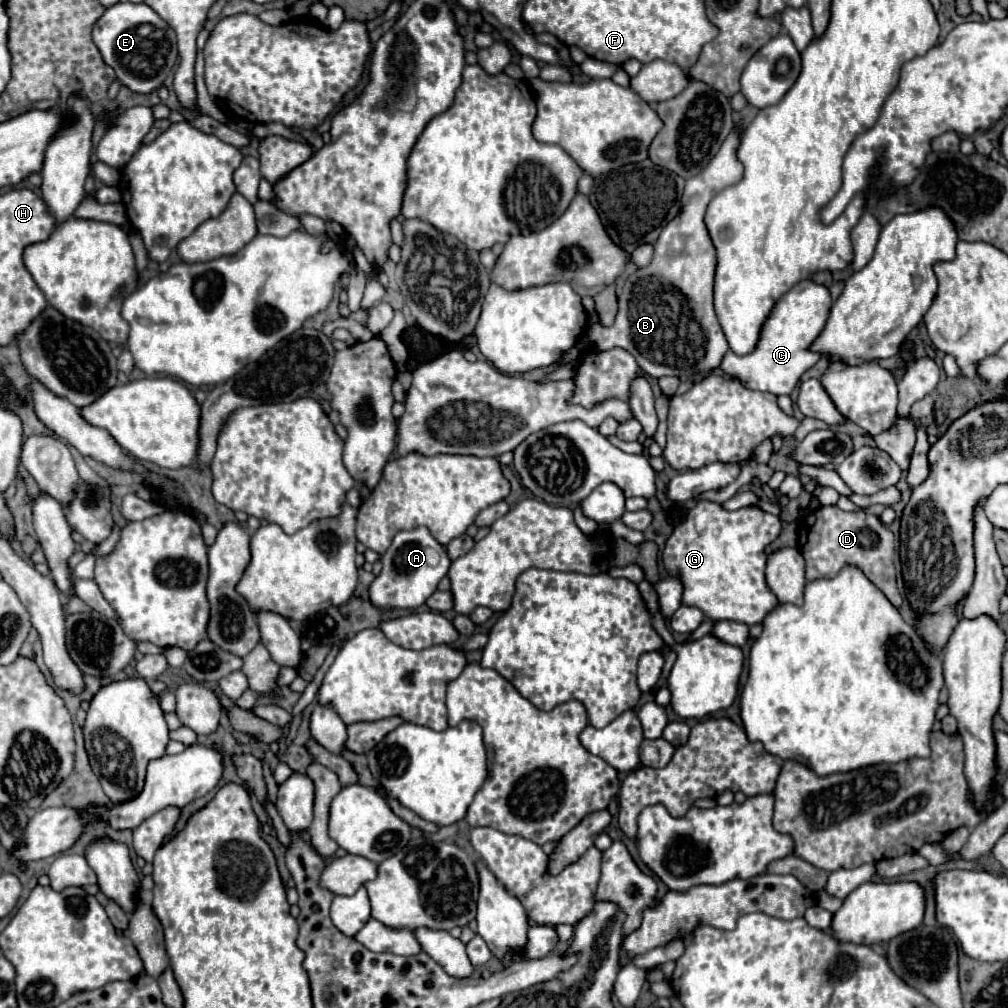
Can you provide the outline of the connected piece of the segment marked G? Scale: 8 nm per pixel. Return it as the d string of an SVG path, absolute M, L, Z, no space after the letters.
M701 500L695 508L691 508L685 516L685 520L673 530L671 538L667 540L667 546L663 550L663 564L669 574L679 574L681 582L685 586L683 590L683 604L695 606L703 610L703 614L717 622L717 620L733 620L747 626L763 622L765 614L773 610L779 602L775 594L769 590L765 582L765 546L773 542L781 532L779 516L767 514L757 506L747 506L735 512L727 512L717 502Z

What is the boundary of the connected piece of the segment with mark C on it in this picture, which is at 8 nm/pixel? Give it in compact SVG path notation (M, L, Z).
M813 280L797 282L773 308L771 316L767 318L761 340L755 352L747 356L737 356L731 350L721 360L721 370L733 374L745 388L749 390L765 390L771 394L791 394L797 386L801 374L809 370L821 358L819 352L811 350L811 344L821 334L829 310L831 310L831 294L829 288L823 284L815 284Z

